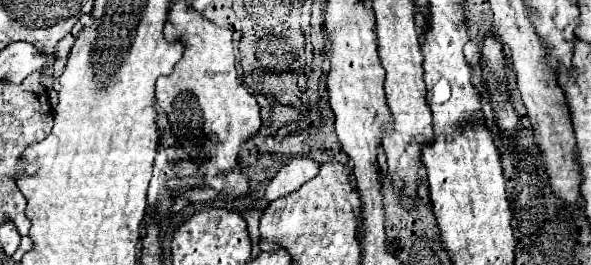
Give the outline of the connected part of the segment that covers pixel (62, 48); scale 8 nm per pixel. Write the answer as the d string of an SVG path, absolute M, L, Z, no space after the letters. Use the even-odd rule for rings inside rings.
M78 21L73 26L72 30L70 30L70 32L68 32L68 34L66 34L58 44L56 44L56 48L54 48L54 56L56 56L58 60L64 60L64 58L68 56L68 52L70 52L70 48L72 48L76 36L80 34L80 30L82 30L82 23Z

